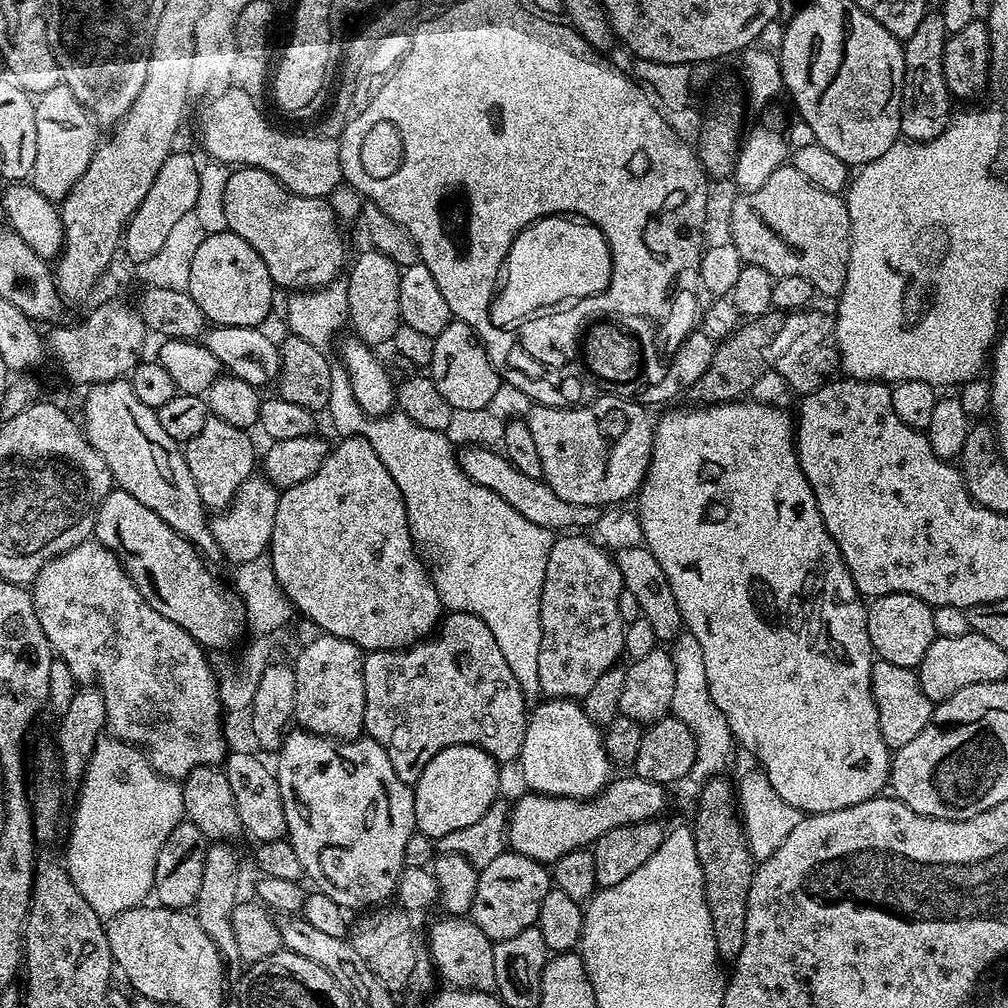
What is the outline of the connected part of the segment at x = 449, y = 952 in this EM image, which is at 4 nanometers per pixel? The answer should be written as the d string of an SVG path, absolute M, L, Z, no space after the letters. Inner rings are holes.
M445 915L444 920L440 920L428 932L428 952L432 955L432 964L440 971L440 976L445 981L445 985L470 990L471 992L492 992L496 987L494 978L494 941L486 938L482 930L468 916L449 916Z

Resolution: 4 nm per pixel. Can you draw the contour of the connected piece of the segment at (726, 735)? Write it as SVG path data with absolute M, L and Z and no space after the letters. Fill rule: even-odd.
M687 630L681 631L670 651L674 662L674 702L671 715L685 723L694 736L696 757L686 777L686 784L693 790L699 790L725 775L724 771L732 760L734 737L726 722L726 714L722 714L722 710L718 710L710 698L710 682L706 682L706 662L702 658L702 646L698 646L698 638L691 636Z

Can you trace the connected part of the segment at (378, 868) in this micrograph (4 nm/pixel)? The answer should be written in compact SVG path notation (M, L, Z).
M292 730L285 735L284 743L280 745L276 758L274 771L280 787L280 805L286 814L286 826L288 827L286 839L294 846L294 854L298 854L298 862L302 862L304 876L316 883L313 884L315 891L326 894L326 898L334 898L334 902L338 902L338 906L345 910L351 910L351 908L371 910L391 901L396 894L398 878L405 869L404 851L406 842L410 842L416 827L416 815L412 797L413 789L406 782L402 782L402 778L398 778L398 774L394 774L394 766L390 766L390 758L386 758L386 750L382 750L382 746L378 746L378 742L367 738L332 740L328 736L315 736L313 732Z

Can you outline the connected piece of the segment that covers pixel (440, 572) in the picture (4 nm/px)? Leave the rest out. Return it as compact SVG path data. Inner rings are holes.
M342 366L333 367L330 374L330 402L326 416L332 419L337 437L364 436L366 442L374 446L374 454L382 458L382 466L390 470L390 478L394 478L394 486L398 486L402 494L408 515L408 531L423 555L436 563L436 569L433 567L430 575L440 595L441 605L448 612L469 612L482 618L490 634L494 634L494 642L498 642L498 650L502 650L506 666L514 670L514 678L518 678L525 701L539 701L542 696L538 682L538 650L542 650L540 599L554 532L530 522L494 490L472 481L460 468L457 449L445 433L426 430L426 426L410 422L410 418L399 410L392 410L383 416L368 416L355 400L347 371Z

